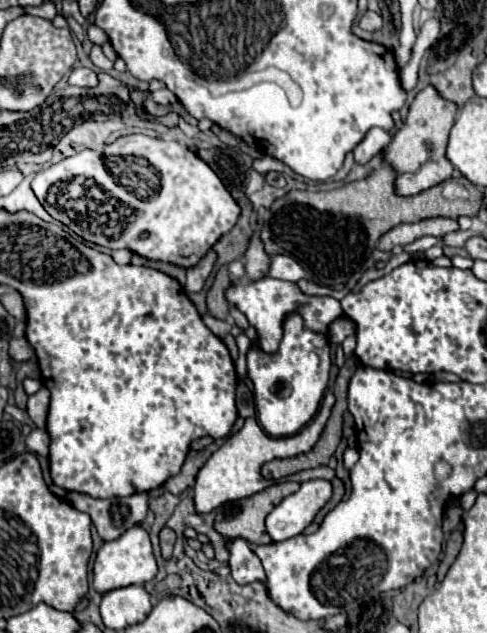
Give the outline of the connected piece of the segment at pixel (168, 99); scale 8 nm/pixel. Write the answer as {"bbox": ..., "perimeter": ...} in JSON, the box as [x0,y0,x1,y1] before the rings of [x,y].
{"bbox":[152,89,176,105],"perimeter":[[[168,89],[154,91],[154,93],[152,93],[152,99],[154,99],[156,103],[160,103],[160,105],[172,105],[172,103],[176,103],[176,95],[174,95],[172,91],[168,91]]]}

